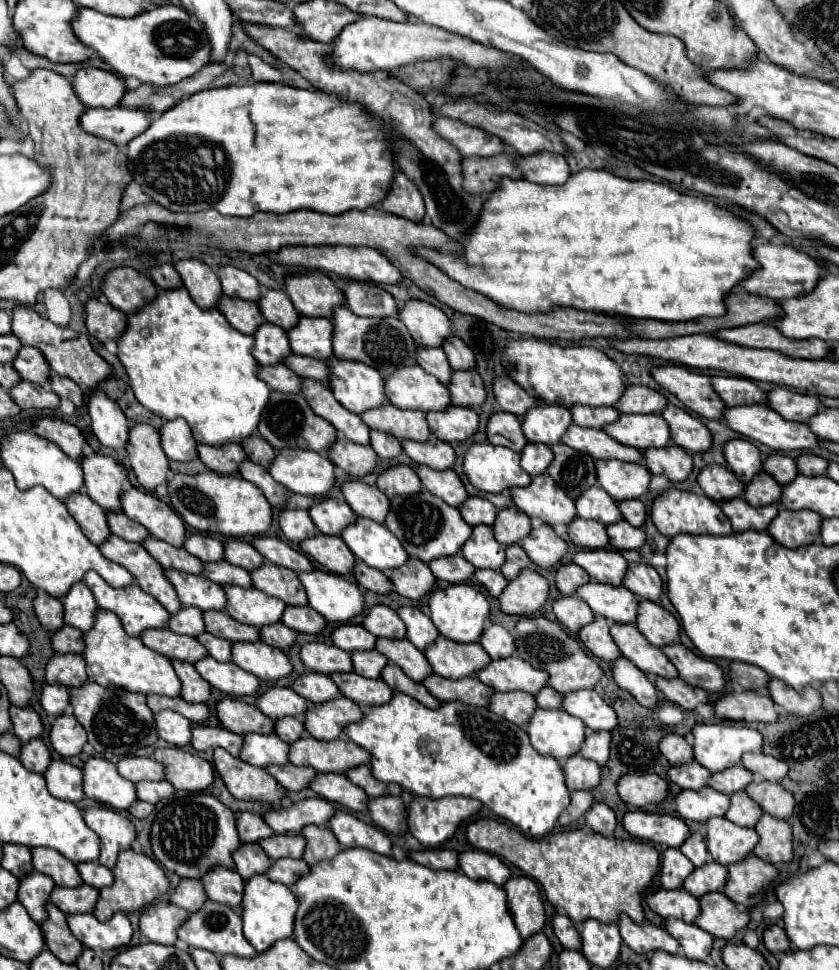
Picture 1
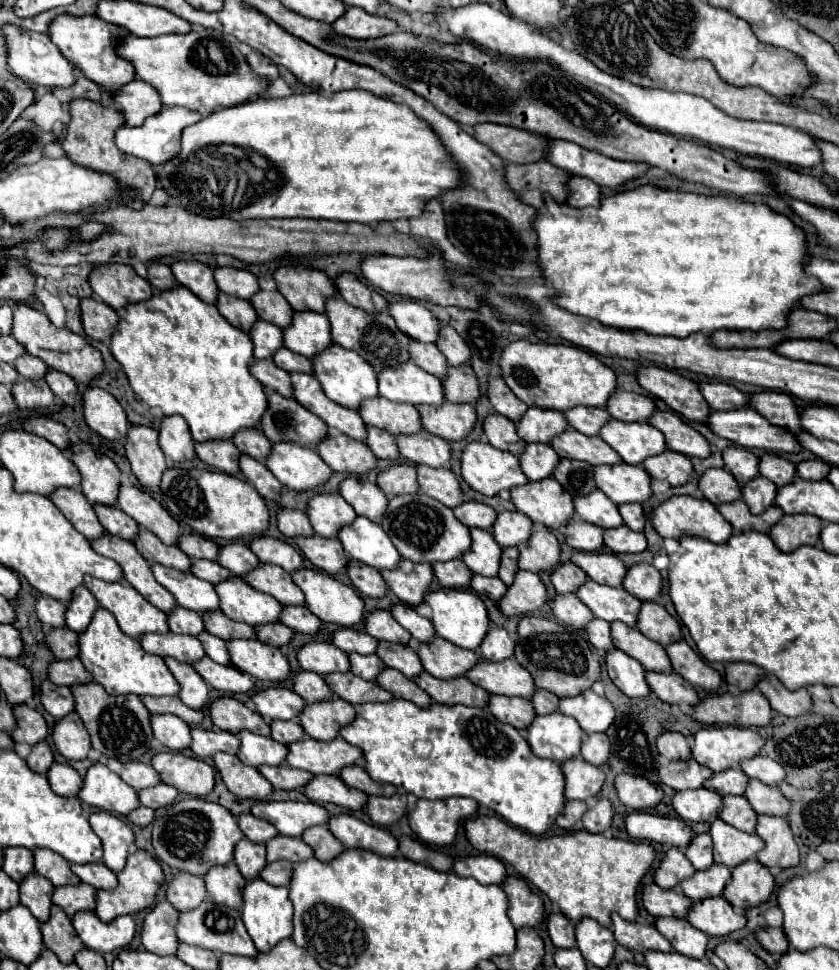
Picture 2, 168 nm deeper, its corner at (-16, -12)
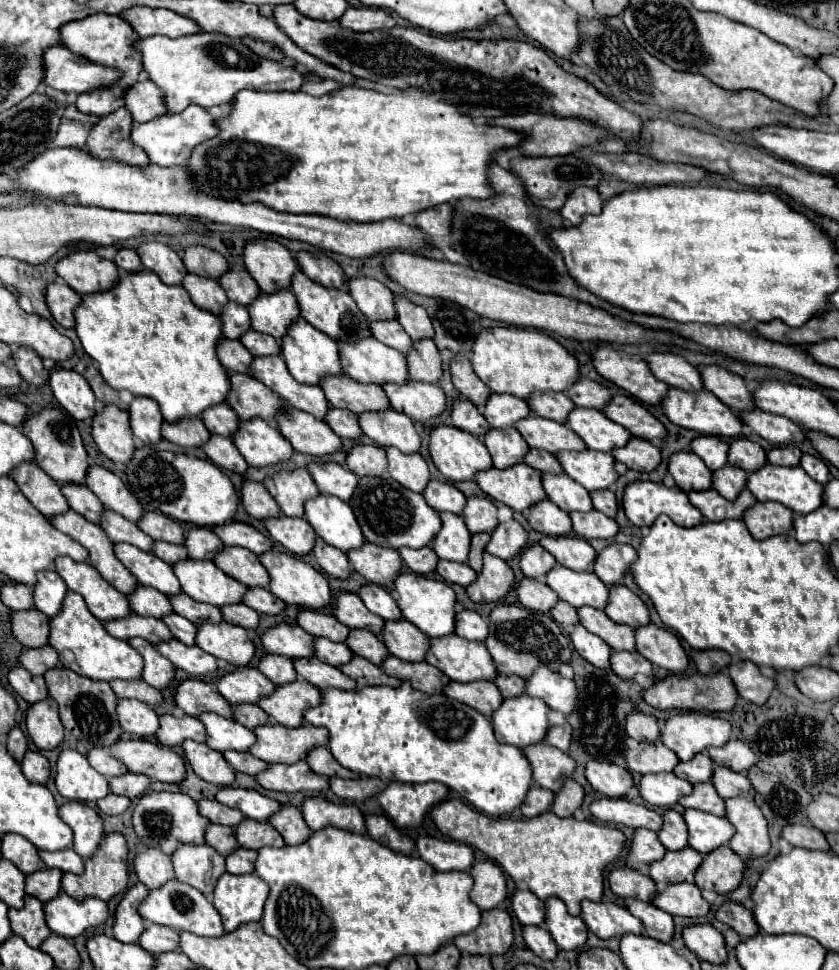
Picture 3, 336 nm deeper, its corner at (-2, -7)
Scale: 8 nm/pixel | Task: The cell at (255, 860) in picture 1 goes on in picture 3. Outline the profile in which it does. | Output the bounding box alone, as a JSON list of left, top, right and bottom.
[206,823,238,857]

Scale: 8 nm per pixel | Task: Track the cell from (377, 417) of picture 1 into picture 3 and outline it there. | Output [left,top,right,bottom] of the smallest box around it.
[320,377,390,415]

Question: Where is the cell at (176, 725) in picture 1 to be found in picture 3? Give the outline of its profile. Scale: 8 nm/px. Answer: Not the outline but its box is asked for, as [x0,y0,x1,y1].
[118,699,160,739]

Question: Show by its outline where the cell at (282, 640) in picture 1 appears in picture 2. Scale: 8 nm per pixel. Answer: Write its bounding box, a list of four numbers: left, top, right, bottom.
[254,622,292,646]

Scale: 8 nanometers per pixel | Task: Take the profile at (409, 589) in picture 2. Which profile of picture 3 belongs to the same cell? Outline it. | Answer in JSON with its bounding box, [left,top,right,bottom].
[348,543,402,587]

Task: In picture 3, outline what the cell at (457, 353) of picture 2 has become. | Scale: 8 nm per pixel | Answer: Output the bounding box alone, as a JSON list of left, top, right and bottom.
[396,297,434,341]

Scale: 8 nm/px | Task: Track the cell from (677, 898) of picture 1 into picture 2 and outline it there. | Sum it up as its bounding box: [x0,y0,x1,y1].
[642,884,692,918]

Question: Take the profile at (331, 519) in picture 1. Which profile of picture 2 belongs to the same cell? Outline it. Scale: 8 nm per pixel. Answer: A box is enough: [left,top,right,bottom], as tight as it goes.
[306,494,356,538]

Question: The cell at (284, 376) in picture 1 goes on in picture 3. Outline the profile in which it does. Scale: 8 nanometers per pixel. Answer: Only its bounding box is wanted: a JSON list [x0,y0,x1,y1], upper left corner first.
[218,339,254,373]

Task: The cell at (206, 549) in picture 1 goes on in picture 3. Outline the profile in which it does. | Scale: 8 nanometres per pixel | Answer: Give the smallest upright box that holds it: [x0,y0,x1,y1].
[138,513,184,545]

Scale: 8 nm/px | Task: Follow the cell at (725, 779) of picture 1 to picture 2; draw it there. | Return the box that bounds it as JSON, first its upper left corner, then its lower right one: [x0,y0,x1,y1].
[704,768,748,796]

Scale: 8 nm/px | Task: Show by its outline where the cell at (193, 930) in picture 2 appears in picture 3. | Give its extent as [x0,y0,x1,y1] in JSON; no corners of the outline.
[138,881,226,937]

